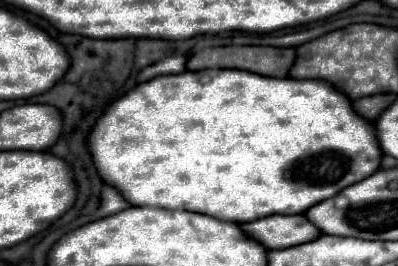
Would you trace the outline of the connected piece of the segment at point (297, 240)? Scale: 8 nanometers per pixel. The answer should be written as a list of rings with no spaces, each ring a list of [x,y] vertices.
[[[266,216],[242,224],[242,228],[268,250],[300,246],[322,234],[320,228],[316,228],[306,216]]]

